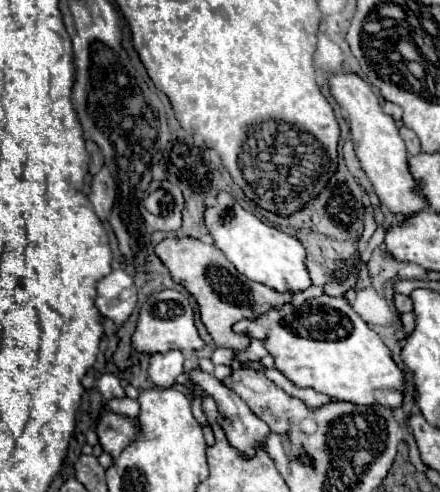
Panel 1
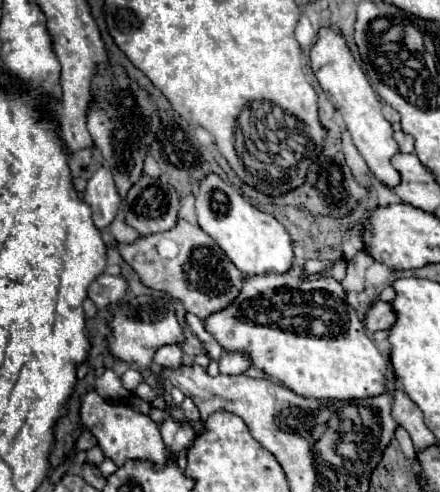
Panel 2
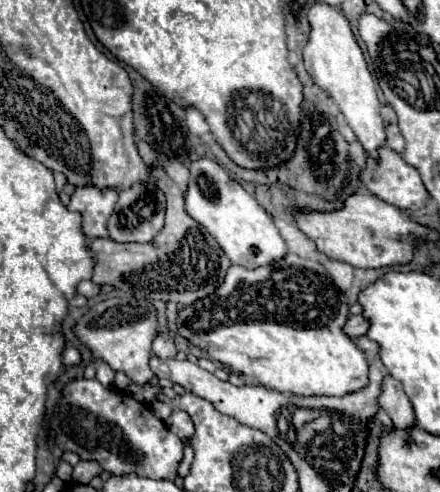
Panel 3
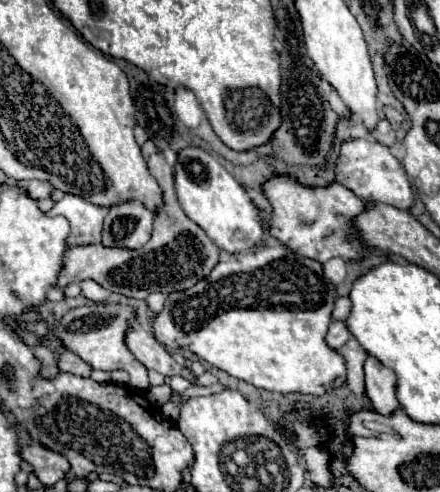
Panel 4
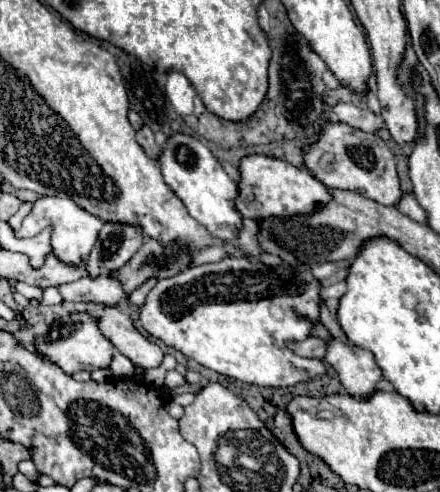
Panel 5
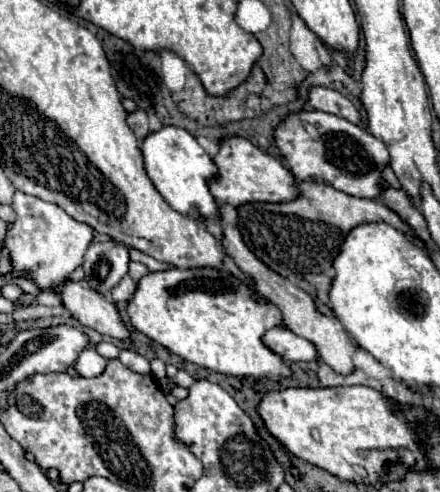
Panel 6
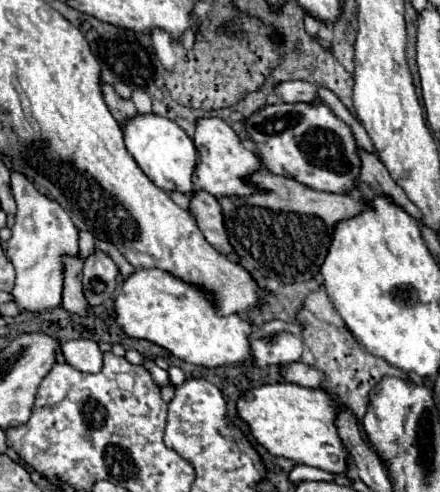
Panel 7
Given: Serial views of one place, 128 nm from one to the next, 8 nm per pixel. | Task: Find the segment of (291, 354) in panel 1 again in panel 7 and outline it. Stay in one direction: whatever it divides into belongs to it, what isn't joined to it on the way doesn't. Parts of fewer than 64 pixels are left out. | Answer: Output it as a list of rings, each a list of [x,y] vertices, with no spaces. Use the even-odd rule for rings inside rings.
[[[140,268],[122,282],[122,294],[114,298],[116,322],[132,338],[150,340],[166,348],[176,358],[214,368],[214,366],[238,366],[250,360],[250,324],[238,316],[218,316],[210,294],[190,286],[164,270]]]

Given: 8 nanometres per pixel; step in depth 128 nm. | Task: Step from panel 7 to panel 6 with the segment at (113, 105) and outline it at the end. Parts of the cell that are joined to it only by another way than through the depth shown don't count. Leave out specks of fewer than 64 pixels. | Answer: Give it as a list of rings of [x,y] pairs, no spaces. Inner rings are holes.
[[[134,110],[126,114],[126,124],[130,126],[130,130],[136,134],[138,140],[142,140],[150,130],[148,130],[148,118],[144,110]]]

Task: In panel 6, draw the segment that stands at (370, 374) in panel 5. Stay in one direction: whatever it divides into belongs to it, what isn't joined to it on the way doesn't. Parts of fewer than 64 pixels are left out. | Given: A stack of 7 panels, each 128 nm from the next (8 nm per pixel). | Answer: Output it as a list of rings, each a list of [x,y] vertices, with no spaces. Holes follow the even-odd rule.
[[[220,204],[218,206],[218,212],[220,212],[220,224],[222,224],[222,232],[224,232],[224,238],[222,238],[222,246],[226,250],[226,254],[236,262],[236,266],[250,278],[254,280],[256,284],[256,290],[266,298],[270,300],[274,306],[280,308],[282,312],[282,320],[284,324],[298,336],[306,338],[308,342],[312,342],[318,350],[318,356],[328,364],[332,366],[336,372],[340,374],[348,374],[354,370],[354,364],[352,364],[352,352],[354,352],[354,342],[350,340],[350,336],[346,334],[344,326],[334,318],[334,316],[322,316],[314,302],[312,302],[312,296],[308,292],[304,292],[302,288],[298,288],[296,284],[292,284],[290,280],[286,278],[280,278],[276,272],[272,272],[268,266],[260,264],[260,260],[256,260],[256,256],[252,256],[252,252],[248,250],[248,246],[240,240],[240,230],[236,226],[236,210],[228,204]]]

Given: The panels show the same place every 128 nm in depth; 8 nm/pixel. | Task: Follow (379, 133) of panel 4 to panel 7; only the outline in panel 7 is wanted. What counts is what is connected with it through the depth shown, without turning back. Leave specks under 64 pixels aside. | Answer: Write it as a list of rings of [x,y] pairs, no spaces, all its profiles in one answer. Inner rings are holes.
[[[280,82],[274,86],[274,94],[282,102],[314,102],[316,100],[316,86],[310,82]]]

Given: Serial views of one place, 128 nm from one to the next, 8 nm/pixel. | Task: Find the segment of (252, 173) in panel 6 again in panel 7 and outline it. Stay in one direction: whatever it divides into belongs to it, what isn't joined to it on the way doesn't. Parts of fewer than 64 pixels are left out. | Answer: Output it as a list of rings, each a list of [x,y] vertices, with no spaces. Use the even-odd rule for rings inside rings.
[[[198,118],[194,130],[194,146],[198,150],[198,162],[194,166],[192,182],[194,188],[202,188],[212,196],[248,196],[256,192],[252,184],[248,184],[248,176],[260,168],[260,160],[254,152],[246,150],[240,144],[236,132],[220,118]]]

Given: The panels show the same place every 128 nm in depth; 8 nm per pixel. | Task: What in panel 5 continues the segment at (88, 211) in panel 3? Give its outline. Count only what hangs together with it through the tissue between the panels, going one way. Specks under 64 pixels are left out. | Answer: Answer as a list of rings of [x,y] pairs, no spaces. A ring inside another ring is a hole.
[[[48,196],[48,198],[38,198],[32,206],[32,212],[24,218],[20,230],[16,232],[18,238],[30,238],[40,234],[44,228],[52,228],[52,236],[50,236],[50,244],[52,244],[52,254],[68,264],[68,266],[80,266],[84,262],[84,258],[88,256],[88,252],[92,250],[92,246],[98,240],[98,232],[102,228],[102,222],[96,220],[96,216],[84,212],[82,208],[78,208],[72,200],[68,198],[56,198],[56,196]]]

